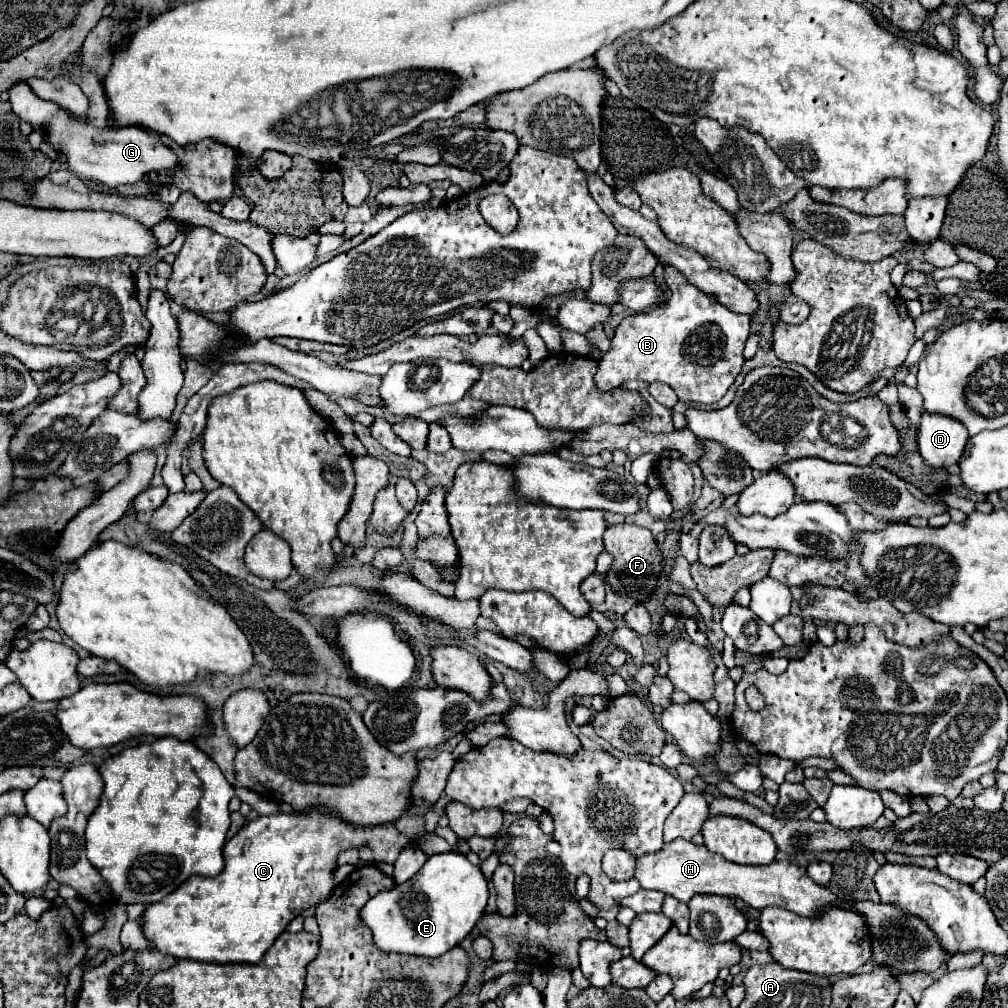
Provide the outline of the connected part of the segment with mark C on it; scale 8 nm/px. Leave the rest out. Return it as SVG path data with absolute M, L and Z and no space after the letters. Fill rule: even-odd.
M310 807L302 813L260 815L258 819L246 823L230 841L226 841L226 867L220 875L190 877L188 883L178 887L178 891L172 891L166 899L148 905L142 927L154 949L170 953L176 959L204 963L258 963L272 947L274 939L284 933L288 923L300 915L302 909L320 905L332 895L336 887L334 871L338 867L338 853L368 845L374 853L374 863L394 865L398 853L410 843L410 837L400 833L394 823L378 827L352 827L326 807Z

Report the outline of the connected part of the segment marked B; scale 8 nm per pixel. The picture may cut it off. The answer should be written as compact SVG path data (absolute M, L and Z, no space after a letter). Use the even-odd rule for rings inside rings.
M664 267L664 283L668 287L664 303L660 303L654 309L634 313L618 325L610 351L598 361L596 385L600 391L610 391L630 379L638 379L644 383L660 381L670 385L680 401L686 403L694 401L694 403L708 403L708 405L716 403L726 395L736 375L742 371L744 365L742 351L750 335L750 317L730 311L728 307L718 303L716 297L700 291L674 267Z

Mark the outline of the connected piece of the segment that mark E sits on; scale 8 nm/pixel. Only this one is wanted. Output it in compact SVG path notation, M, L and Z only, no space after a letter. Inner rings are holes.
M448 851L428 857L424 867L404 885L396 885L392 891L380 893L376 899L366 903L362 909L362 921L372 929L374 943L384 951L408 953L408 955L428 955L438 957L456 947L484 915L488 903L488 883L478 865L472 865L462 853Z

